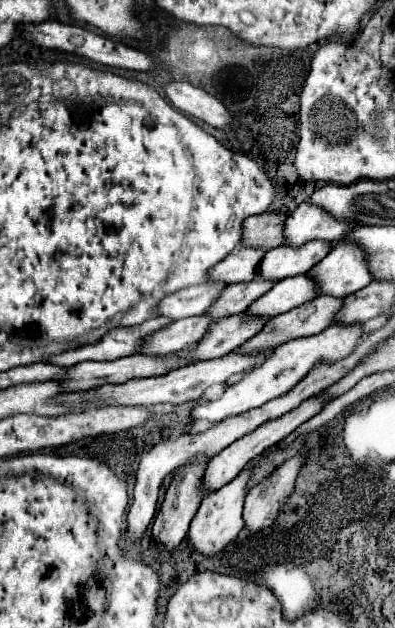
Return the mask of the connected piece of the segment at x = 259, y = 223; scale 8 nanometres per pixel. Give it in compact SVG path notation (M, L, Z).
M261 213L251 215L243 221L243 247L261 247L273 249L283 245L283 221L285 215L279 213Z

